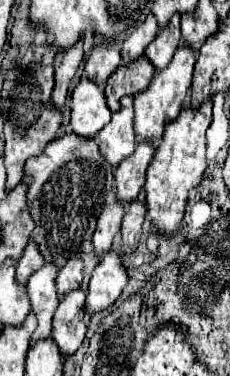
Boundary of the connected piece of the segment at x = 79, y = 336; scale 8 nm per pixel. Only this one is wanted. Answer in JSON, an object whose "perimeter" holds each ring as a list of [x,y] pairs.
{"perimeter":[[[77,290],[67,294],[53,316],[53,338],[61,350],[61,354],[73,356],[85,338],[85,292]]]}

